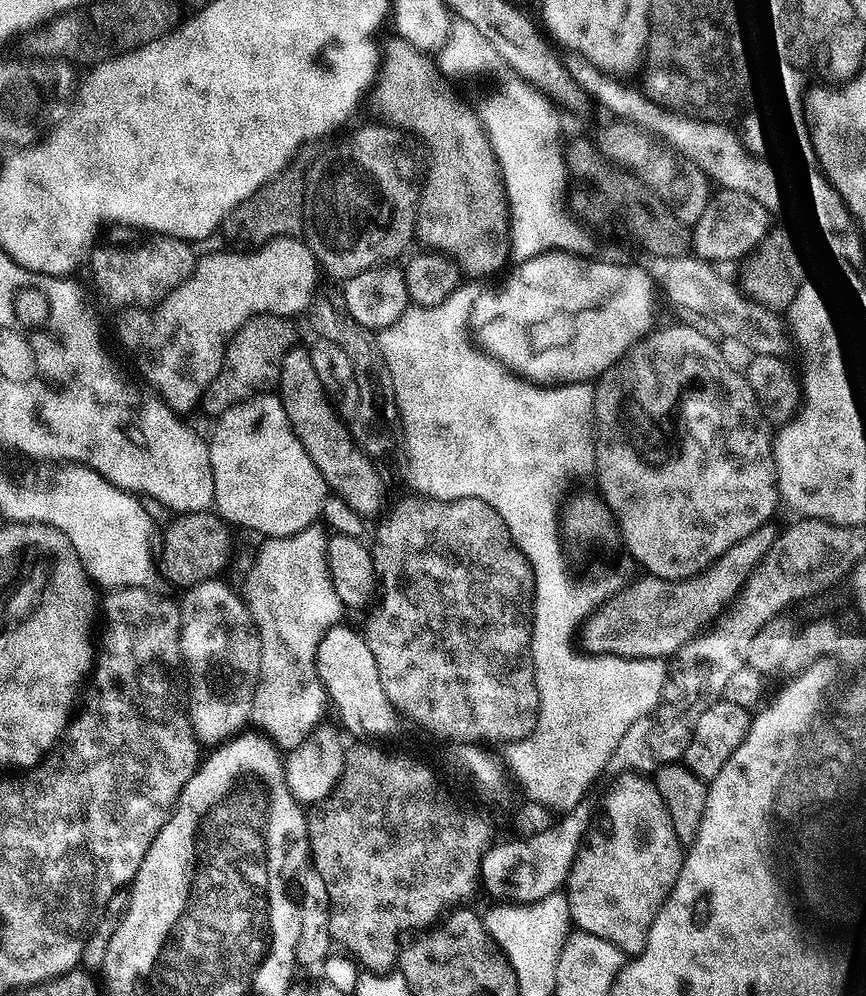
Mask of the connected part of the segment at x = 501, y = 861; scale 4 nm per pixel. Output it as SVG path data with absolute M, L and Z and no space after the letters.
M580 803L579 806L559 817L546 831L540 834L534 834L525 838L515 838L510 842L504 842L501 845L495 843L491 845L488 851L483 856L483 862L480 864L480 882L487 892L501 899L503 892L505 897L513 898L518 902L531 902L542 898L547 898L553 893L557 893L563 884L567 881L568 872L572 866L573 859L576 857L576 852L583 844L587 833L586 830L590 826L590 810L585 803Z

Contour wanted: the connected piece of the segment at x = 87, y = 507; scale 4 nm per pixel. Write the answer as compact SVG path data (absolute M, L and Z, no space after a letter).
M89 471L88 476L72 476L65 484L57 488L38 486L34 492L28 492L32 500L34 524L49 524L52 528L65 532L68 540L76 548L89 576L97 585L105 584L105 589L148 588L151 580L158 574L158 568L152 565L152 516L139 504L137 497L123 488L105 480L98 472Z

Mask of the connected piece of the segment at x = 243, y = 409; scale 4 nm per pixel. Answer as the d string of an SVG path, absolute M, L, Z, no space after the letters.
M279 395L250 396L219 413L215 420L216 425L213 426L212 436L210 435L208 440L208 449L216 495L214 504L219 515L229 525L241 524L244 528L253 528L254 531L261 532L261 537L264 538L293 536L303 528L313 527L319 521L316 519L324 508L324 499L330 496L330 489L318 466L314 466L310 454L306 454L302 442L294 434Z

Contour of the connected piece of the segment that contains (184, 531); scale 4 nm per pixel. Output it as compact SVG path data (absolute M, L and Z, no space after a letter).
M215 511L189 512L175 517L176 521L168 528L164 536L164 554L162 570L180 587L187 590L204 580L214 580L228 564L232 556L232 536L229 525Z

